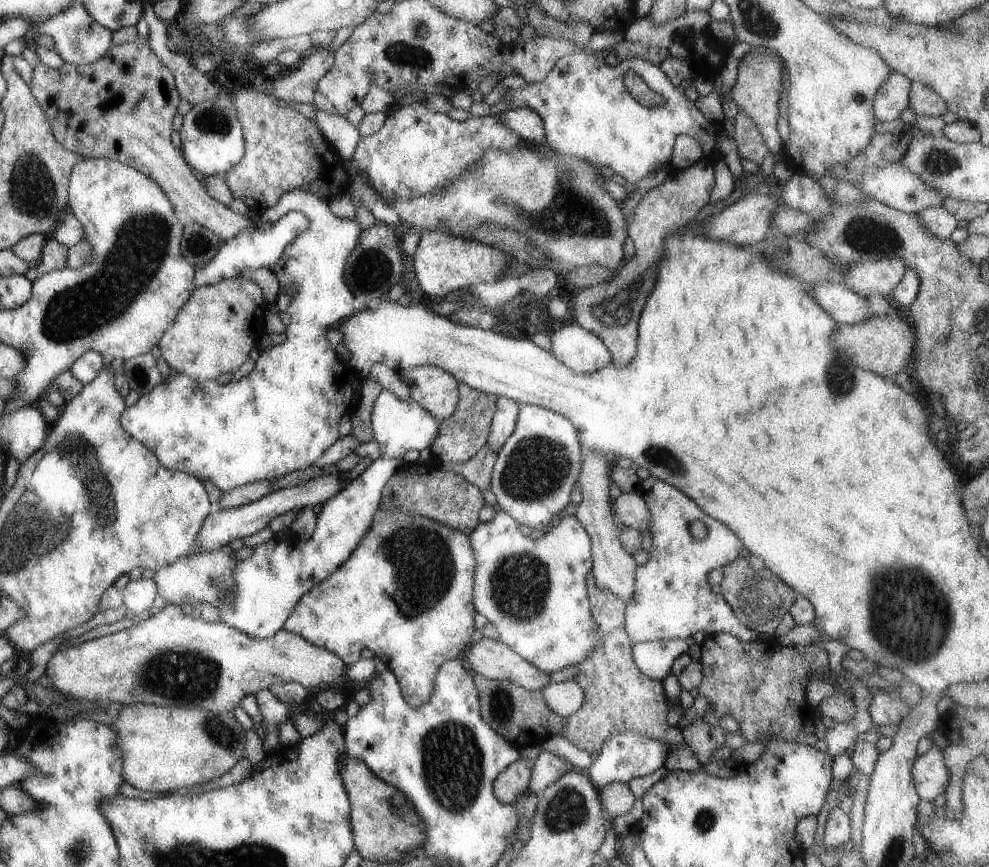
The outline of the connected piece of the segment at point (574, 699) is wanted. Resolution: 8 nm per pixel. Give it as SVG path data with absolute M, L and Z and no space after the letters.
M573 679L548 684L541 692L548 708L564 719L579 710L584 703L584 694Z

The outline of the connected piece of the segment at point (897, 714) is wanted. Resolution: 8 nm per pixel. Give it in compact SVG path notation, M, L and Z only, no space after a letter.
M880 690L873 694L869 714L872 723L878 727L899 726L906 714L910 712L910 708L895 692Z

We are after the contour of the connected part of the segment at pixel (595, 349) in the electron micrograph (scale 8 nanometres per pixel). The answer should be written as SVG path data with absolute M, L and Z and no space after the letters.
M571 322L550 334L550 339L552 356L576 373L597 372L612 363L602 340Z

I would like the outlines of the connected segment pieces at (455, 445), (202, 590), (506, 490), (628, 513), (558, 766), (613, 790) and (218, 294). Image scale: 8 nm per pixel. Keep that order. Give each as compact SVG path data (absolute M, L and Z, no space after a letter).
M460 385L456 411L449 418L439 421L438 436L432 442L432 456L438 457L445 467L448 463L465 464L487 444L493 417L496 414L498 396L487 394L470 386Z
M229 545L222 546L218 550L210 550L210 552L192 550L177 562L156 571L153 580L156 582L157 590L162 592L166 603L182 605L184 602L192 602L194 608L199 608L199 603L209 602L216 606L218 598L222 594L228 594L234 586L232 572L236 564L238 562L234 558L234 551Z
M522 404L512 436L500 448L490 480L496 502L518 525L543 529L570 503L570 493L582 468L580 442L574 424L537 405Z
M623 493L614 500L610 499L610 510L622 526L634 528L640 533L649 532L648 506L638 494Z
M541 744L538 745L540 754L534 766L532 766L530 784L528 786L528 790L534 794L539 794L546 786L549 786L573 768L568 761L552 754Z
M612 782L599 790L598 794L602 811L608 812L612 820L630 812L637 800L628 784L624 782Z
M243 276L196 287L188 301L176 314L174 322L160 338L158 346L162 351L161 357L172 370L176 370L176 374L184 374L198 384L206 380L217 380L223 373L235 372L249 359L250 352L256 348L256 342L264 333L267 308L268 303L262 295L260 286Z

